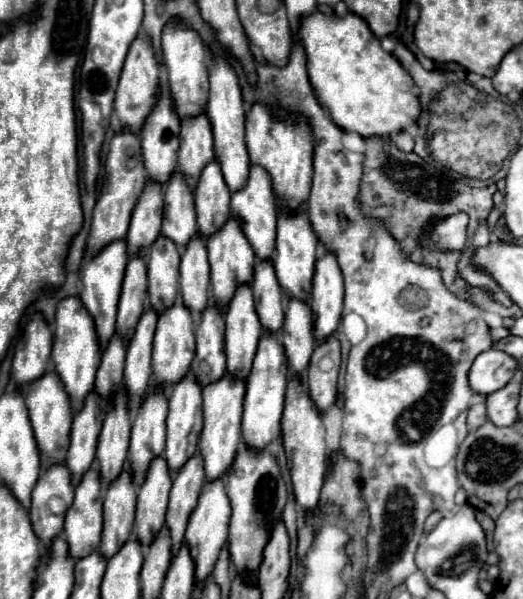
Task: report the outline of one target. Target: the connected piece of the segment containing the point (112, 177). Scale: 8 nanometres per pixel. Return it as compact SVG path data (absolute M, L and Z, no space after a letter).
M121 131L119 135L113 137L111 147L109 147L109 155L105 161L105 175L107 177L103 181L101 197L97 199L97 205L93 209L93 221L91 221L85 257L91 257L91 253L99 253L99 249L103 249L103 245L107 245L107 241L119 241L119 237L127 235L133 207L145 189L147 173L143 169L141 143L133 133Z

